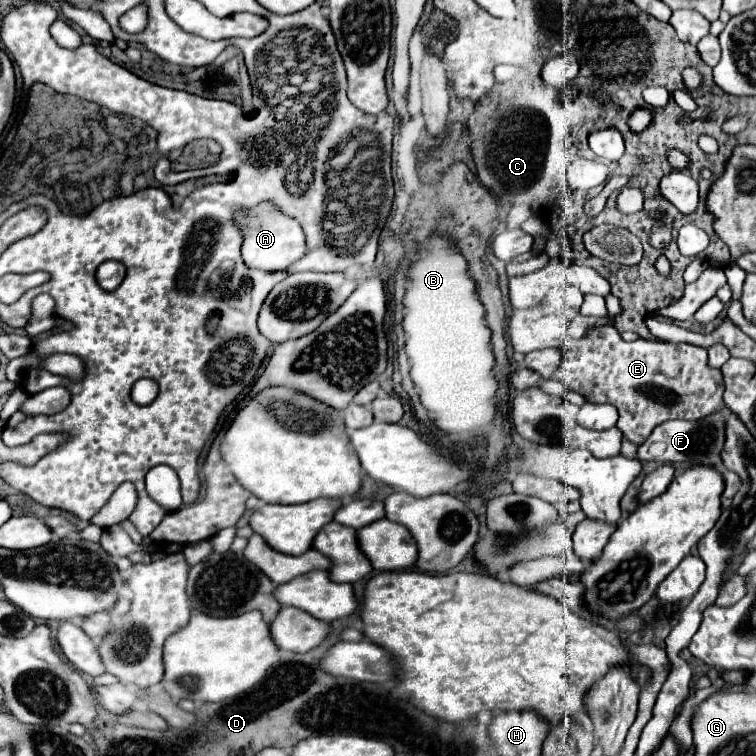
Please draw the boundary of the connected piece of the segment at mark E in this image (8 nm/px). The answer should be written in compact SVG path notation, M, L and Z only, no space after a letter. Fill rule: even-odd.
M613 326L589 328L585 338L567 340L563 344L563 360L555 370L555 380L563 382L567 390L581 394L591 404L613 404L619 412L617 428L635 444L643 444L651 430L667 420L699 420L711 412L725 408L723 402L723 374L717 368L707 366L707 350L691 344L669 344L669 342L649 342L635 340L625 342Z

